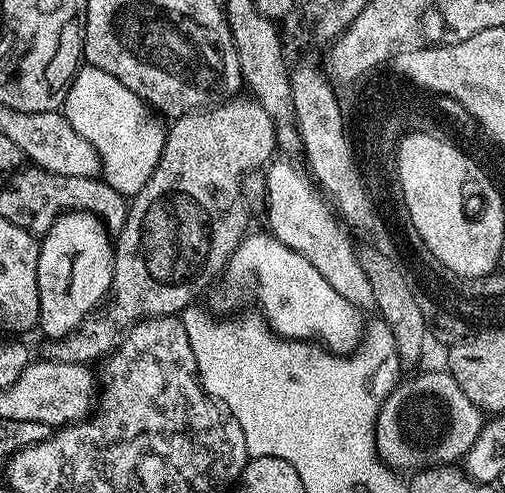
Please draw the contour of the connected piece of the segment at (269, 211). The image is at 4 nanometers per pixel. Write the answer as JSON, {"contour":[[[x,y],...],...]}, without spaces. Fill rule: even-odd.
{"contour":[[[293,163],[268,164],[265,175],[265,215],[269,218],[268,230],[287,249],[295,249],[319,273],[323,273],[323,281],[335,289],[347,301],[351,301],[359,309],[372,308],[374,306],[373,294],[371,293],[371,281],[363,269],[357,253],[353,253],[353,247],[349,244],[347,236],[341,232],[338,218],[330,209],[330,206],[318,195],[310,180],[297,172]]]}

